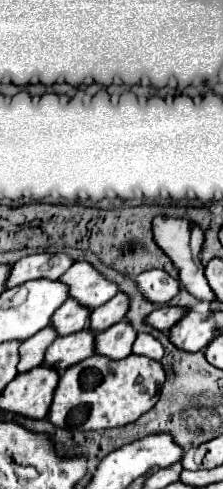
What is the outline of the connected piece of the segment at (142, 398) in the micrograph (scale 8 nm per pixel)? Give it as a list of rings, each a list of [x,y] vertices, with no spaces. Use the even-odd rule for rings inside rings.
[[[94,353],[90,359],[68,367],[58,381],[54,401],[48,413],[48,419],[64,429],[88,431],[88,429],[106,429],[122,427],[136,421],[142,413],[150,411],[156,401],[166,373],[160,361],[146,359],[142,355],[128,355],[126,359],[106,359],[106,355]]]

